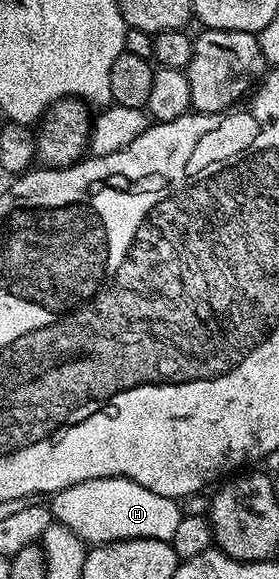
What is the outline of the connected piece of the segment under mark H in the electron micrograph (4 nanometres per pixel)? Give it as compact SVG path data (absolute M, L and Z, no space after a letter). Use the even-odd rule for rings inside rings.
M101 477L64 487L49 498L48 508L51 518L57 524L71 529L90 547L128 539L173 542L176 527L180 527L184 516L175 498L156 495L156 491L140 487L140 483L136 483L131 477Z

